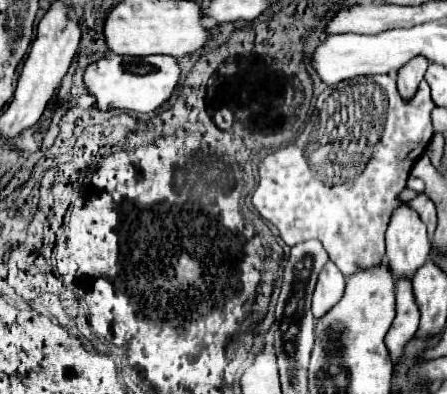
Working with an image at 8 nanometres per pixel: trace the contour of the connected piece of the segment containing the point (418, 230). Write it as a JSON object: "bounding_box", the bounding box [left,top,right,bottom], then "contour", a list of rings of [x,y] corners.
{"bounding_box":[386,205,430,277],"contour":[[[402,205],[392,213],[386,231],[388,267],[396,277],[414,277],[414,271],[430,257],[430,241],[420,215]]]}

